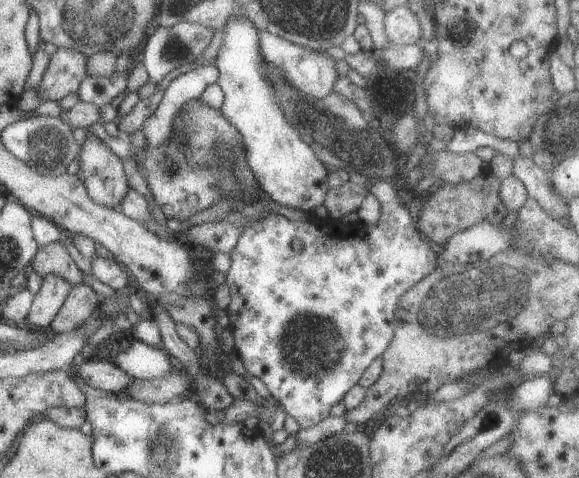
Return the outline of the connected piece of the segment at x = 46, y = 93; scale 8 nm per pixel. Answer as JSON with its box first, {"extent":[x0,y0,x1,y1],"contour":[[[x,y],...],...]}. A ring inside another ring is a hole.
{"extent":[37,49,87,102],"contour":[[[57,49],[50,57],[37,85],[38,100],[58,102],[60,98],[78,92],[81,79],[86,75],[87,56],[73,49]]]}

